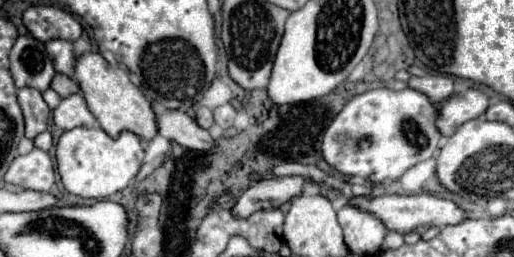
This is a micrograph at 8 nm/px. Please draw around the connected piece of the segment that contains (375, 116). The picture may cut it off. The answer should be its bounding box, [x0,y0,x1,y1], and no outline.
[323,87,441,195]

